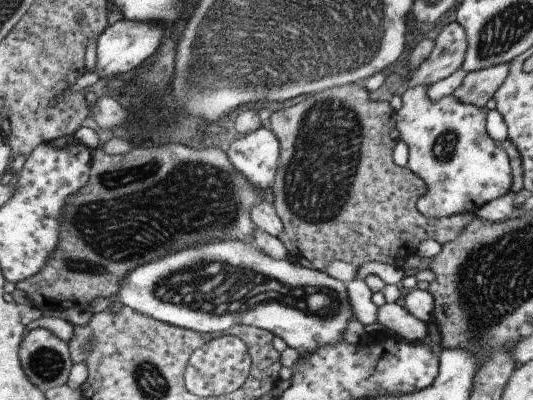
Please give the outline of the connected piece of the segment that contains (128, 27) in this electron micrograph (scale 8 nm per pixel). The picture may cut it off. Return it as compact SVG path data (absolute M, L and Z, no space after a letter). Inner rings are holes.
M116 20L107 26L99 35L95 42L96 63L94 72L98 76L110 79L117 74L126 74L128 70L144 65L145 61L154 54L156 46L160 44L164 34L162 24L154 22L132 22L132 20Z

